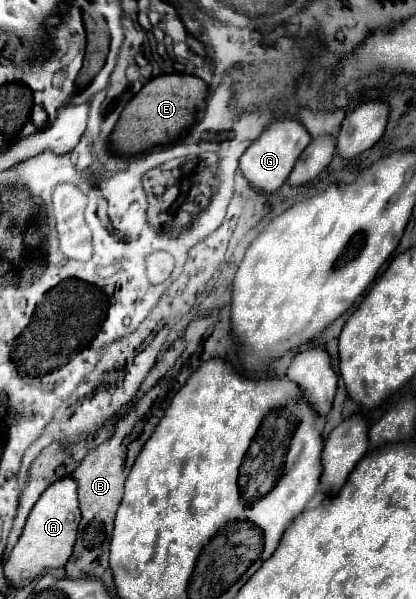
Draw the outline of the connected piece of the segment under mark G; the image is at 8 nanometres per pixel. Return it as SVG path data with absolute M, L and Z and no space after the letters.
M281 117L273 123L269 123L265 127L265 131L259 135L259 139L255 139L247 147L247 151L241 155L239 169L243 171L245 179L255 189L261 189L265 193L273 193L289 177L291 167L295 165L295 159L301 155L301 151L307 147L309 141L311 141L311 135L307 133L307 129L299 121L295 121L293 117Z

